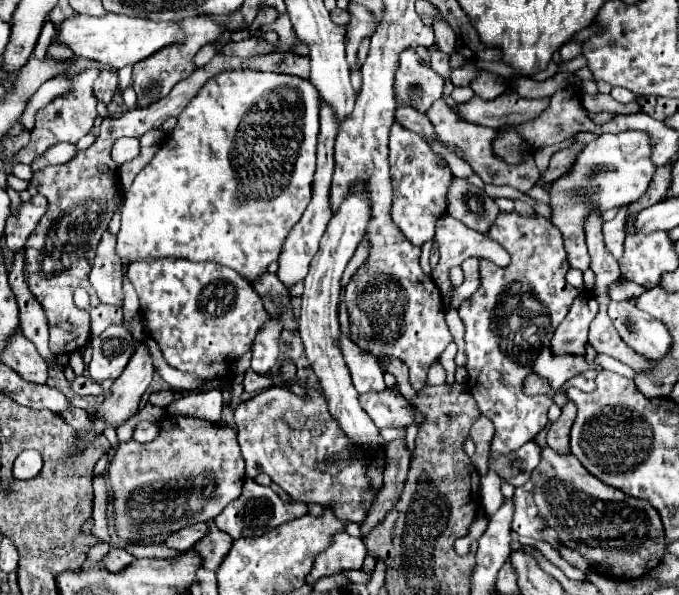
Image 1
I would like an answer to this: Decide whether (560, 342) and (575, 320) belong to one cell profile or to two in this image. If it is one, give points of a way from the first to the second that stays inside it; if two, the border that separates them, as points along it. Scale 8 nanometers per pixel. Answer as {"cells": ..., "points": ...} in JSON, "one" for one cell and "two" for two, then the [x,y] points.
{"cells":"one","points":[[569,334]]}

